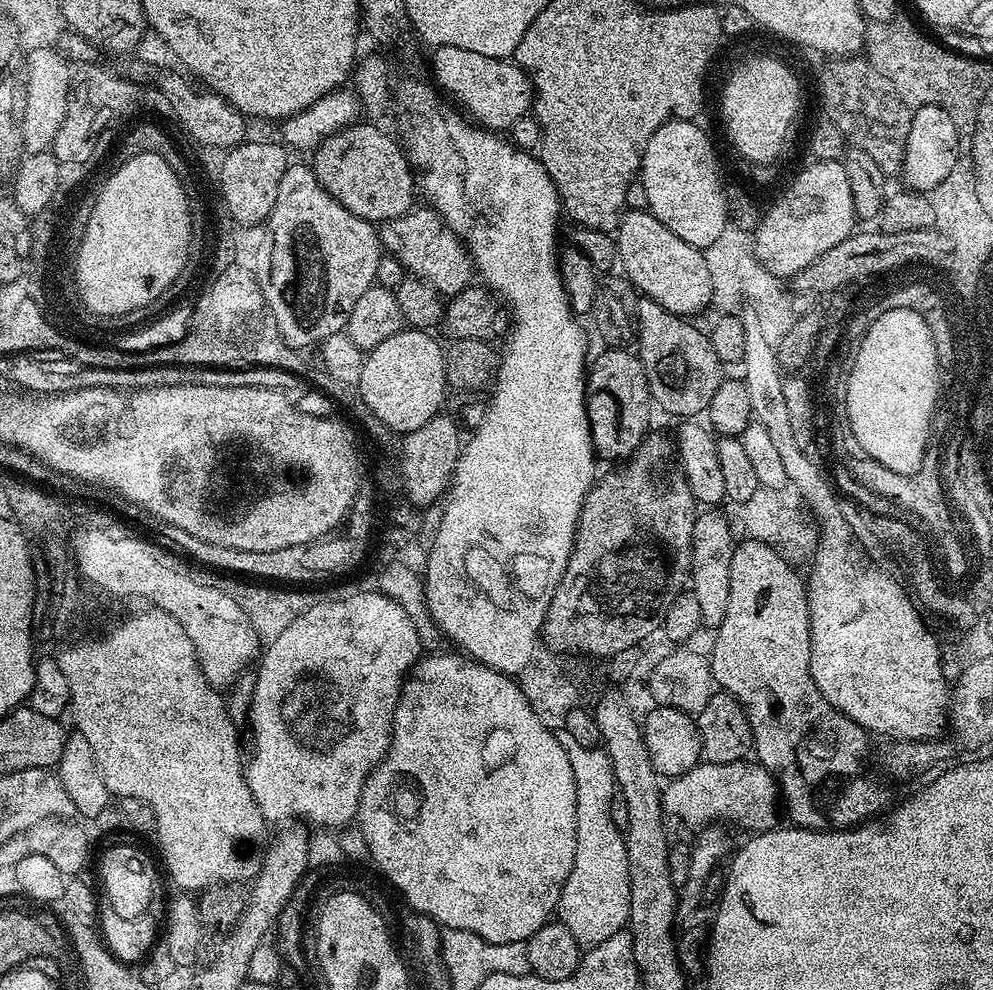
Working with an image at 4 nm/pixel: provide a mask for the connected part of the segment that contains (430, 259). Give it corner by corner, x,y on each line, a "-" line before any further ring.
417,207
405,216
383,221
378,228
380,246
405,268
403,271
407,275
417,276
434,286
441,297
451,298
473,283
472,258
464,241
450,231
444,219
436,211
423,207

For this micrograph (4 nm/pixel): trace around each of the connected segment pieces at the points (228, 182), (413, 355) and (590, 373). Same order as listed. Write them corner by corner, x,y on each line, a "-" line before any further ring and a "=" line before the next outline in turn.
245,139
244,143
227,149
219,173
225,185
229,208
240,220
253,222
265,219
270,210
274,210
274,202
278,199
278,182
282,182
282,174
286,174
290,152
283,143
271,144
268,140
252,139
=
405,327
404,331
398,334
390,334
386,342
374,346
372,351
365,355
359,394
366,398
367,404
372,404
375,412
380,412
382,419
388,420
393,433
413,432
418,430
418,426
426,426
430,418
441,415
443,408
440,407
444,404
444,392
449,391
444,365
445,349
442,344
440,348
439,342
432,335
433,333
428,330
=
608,346
603,350
605,352
593,364
591,361
586,372
586,403
592,447
597,457
624,462
636,453
645,436
649,435
648,419
654,413
654,401
639,355
624,346

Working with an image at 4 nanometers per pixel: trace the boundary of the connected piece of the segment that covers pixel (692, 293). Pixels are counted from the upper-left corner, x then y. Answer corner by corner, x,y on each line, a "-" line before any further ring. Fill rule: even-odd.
625,211
614,237
619,267
624,267
623,275
641,297
685,318
695,317
695,312
713,303
712,278
703,251
690,246
690,242
682,242
651,212

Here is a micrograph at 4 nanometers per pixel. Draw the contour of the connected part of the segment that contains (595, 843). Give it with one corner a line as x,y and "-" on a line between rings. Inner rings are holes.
559,731
558,742
570,758
576,783
576,853
570,878
560,895
558,912
562,923
585,949
598,946
610,934
625,931
630,914
630,866
626,862
626,842
621,828
610,818
610,798
618,791
614,766
603,747
587,748
577,735

